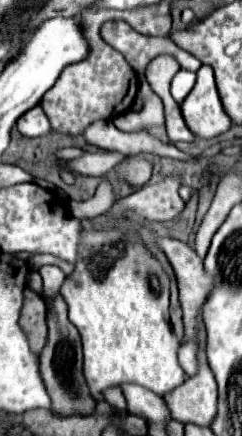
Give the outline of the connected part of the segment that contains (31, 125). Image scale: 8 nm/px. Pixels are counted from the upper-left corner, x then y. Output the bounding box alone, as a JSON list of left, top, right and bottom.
[18,106,52,138]

